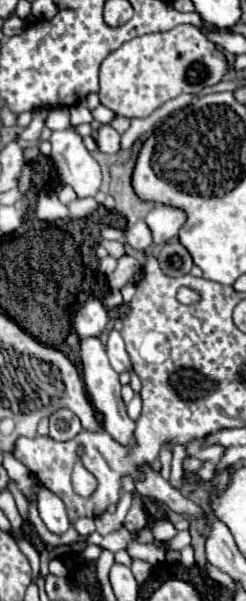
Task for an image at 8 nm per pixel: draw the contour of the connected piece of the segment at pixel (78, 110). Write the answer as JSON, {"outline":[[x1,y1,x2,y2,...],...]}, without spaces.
{"outline":[[75,104,69,110,71,110,71,124,83,124,83,122,91,122,93,120,89,108,85,108,83,104]]}

